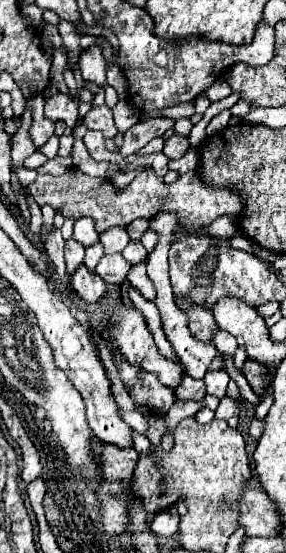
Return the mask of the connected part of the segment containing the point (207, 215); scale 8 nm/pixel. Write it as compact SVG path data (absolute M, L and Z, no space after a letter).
M68 168L64 176L54 174L38 174L38 178L28 186L34 200L44 206L50 204L56 210L62 210L64 216L80 218L92 216L96 220L96 230L104 232L112 226L126 228L136 218L152 218L162 210L178 210L182 224L188 230L206 230L210 222L222 214L240 214L244 208L242 196L234 192L234 188L214 188L206 186L204 178L198 170L182 174L174 184L166 184L164 178L158 178L152 168L146 168L136 174L136 178L124 190L114 190L110 180L106 178L92 178L78 168Z

